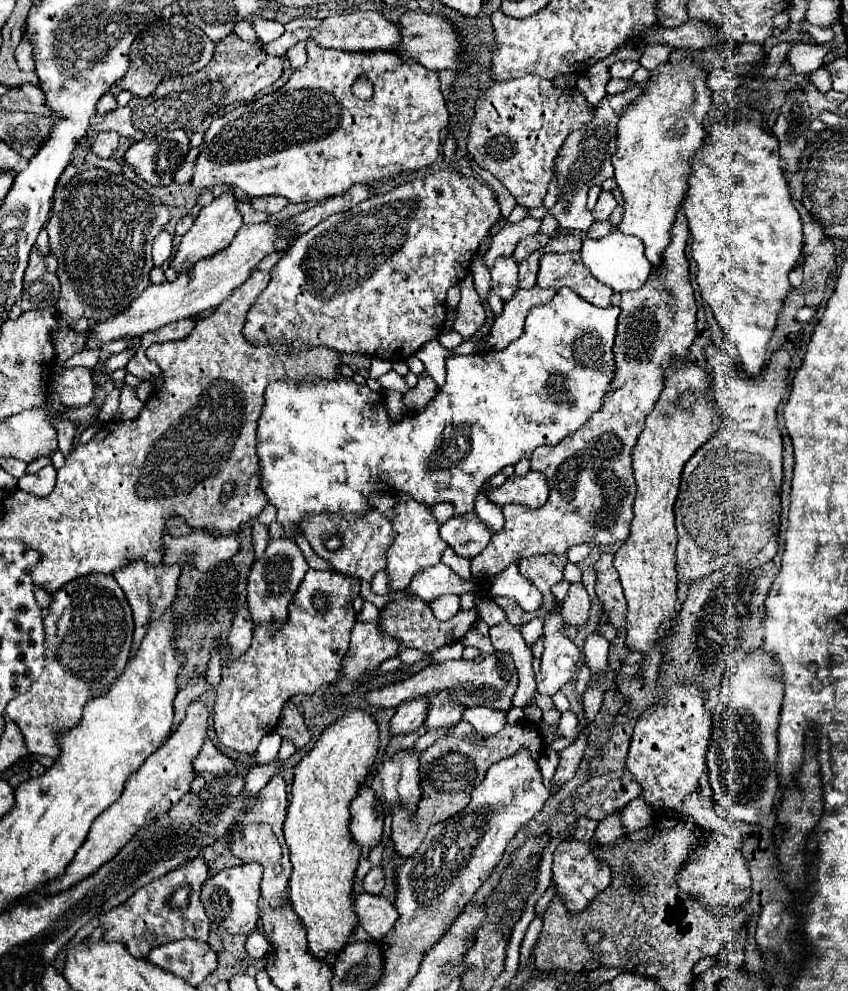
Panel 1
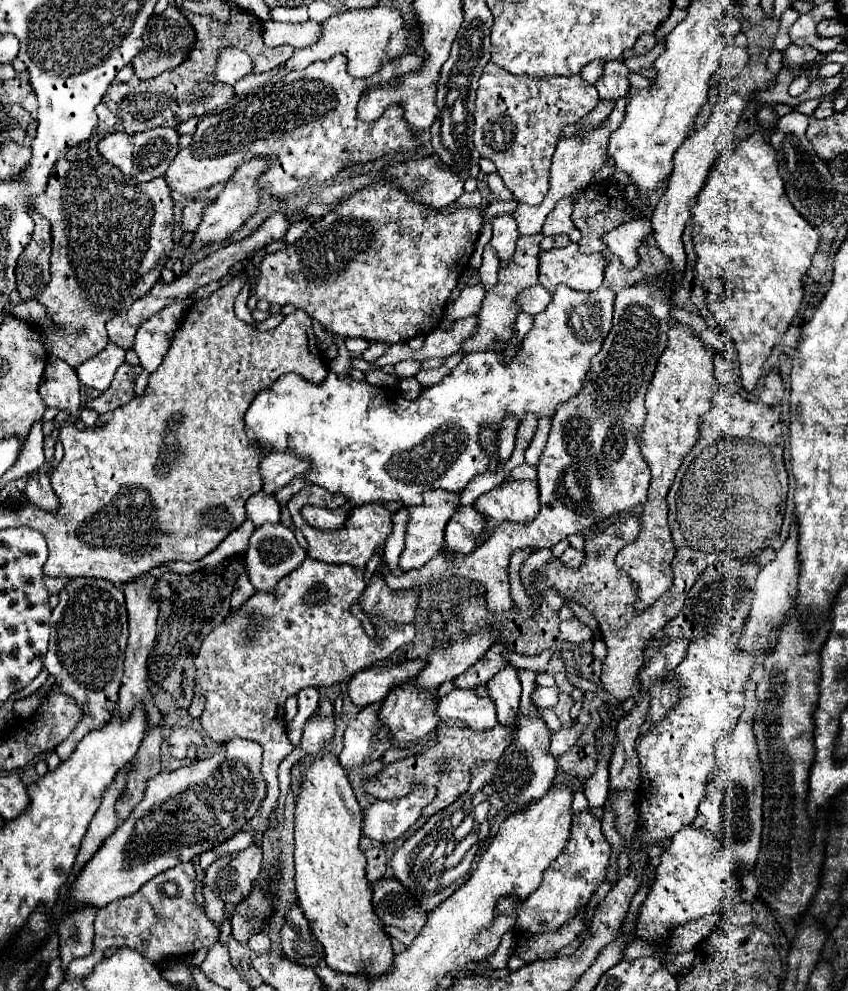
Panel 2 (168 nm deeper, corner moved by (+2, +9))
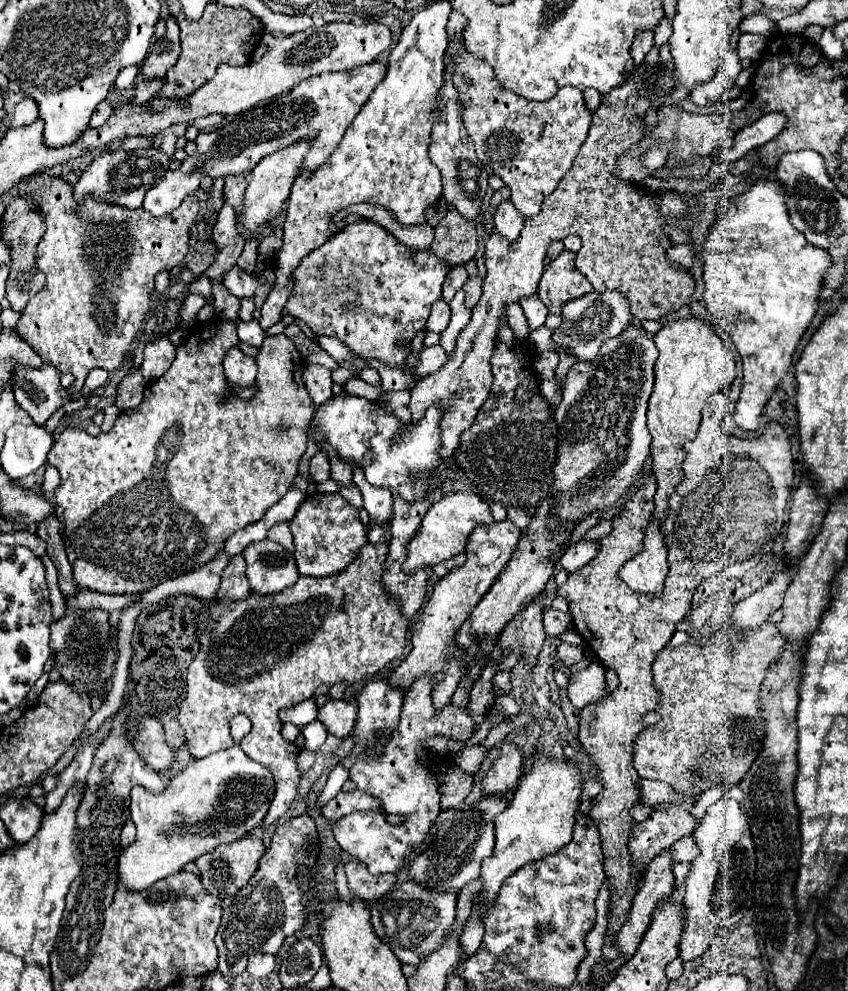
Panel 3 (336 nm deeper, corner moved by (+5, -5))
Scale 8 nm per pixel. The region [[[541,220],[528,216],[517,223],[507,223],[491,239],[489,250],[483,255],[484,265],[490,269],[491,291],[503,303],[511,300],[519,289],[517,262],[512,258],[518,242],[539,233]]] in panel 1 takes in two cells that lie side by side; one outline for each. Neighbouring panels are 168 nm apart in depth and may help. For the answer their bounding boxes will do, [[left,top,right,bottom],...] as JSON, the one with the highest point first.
[[483,216,541,269],[490,257,519,303]]

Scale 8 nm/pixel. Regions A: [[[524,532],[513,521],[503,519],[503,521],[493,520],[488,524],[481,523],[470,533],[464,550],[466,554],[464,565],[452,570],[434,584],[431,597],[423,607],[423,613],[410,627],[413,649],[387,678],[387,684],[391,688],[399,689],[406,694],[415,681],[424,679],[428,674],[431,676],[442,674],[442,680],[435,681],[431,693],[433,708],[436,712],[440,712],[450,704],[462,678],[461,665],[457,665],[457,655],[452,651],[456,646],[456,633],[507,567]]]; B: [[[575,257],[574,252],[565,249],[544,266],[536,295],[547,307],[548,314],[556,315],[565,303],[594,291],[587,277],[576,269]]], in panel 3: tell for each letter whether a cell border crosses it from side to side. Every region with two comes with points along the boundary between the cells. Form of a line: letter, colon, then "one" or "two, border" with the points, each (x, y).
A: one
B: one

